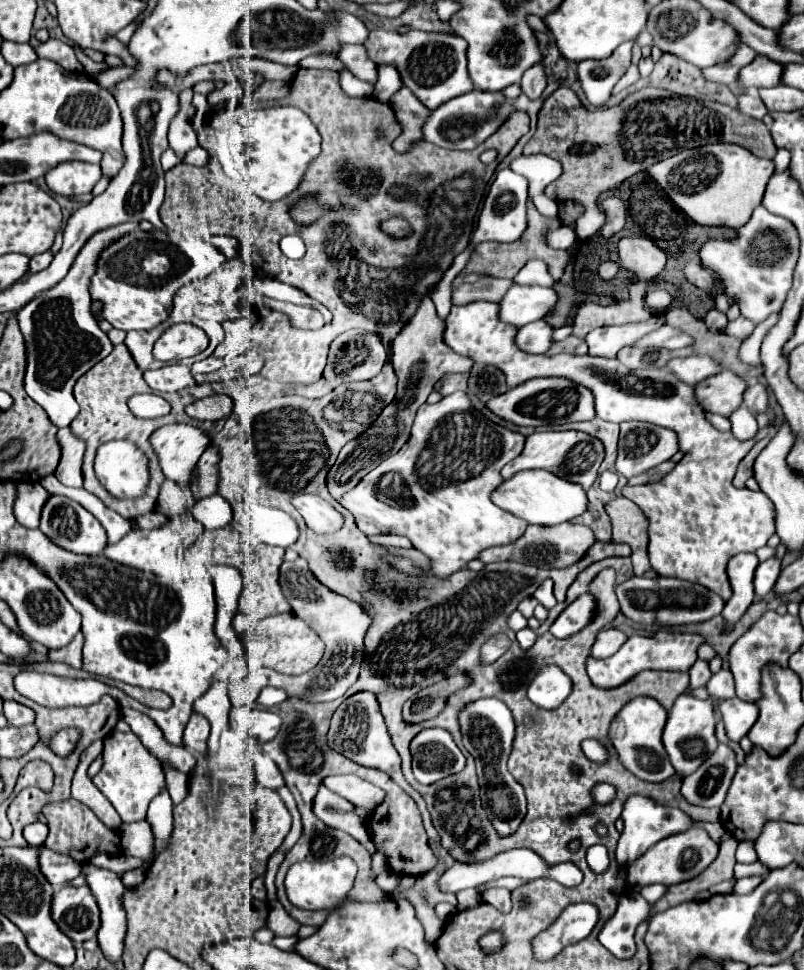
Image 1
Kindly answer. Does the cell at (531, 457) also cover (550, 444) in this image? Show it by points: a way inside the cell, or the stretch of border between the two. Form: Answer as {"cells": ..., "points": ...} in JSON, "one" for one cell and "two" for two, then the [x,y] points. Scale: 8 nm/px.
{"cells":"one","points":[[539,448]]}

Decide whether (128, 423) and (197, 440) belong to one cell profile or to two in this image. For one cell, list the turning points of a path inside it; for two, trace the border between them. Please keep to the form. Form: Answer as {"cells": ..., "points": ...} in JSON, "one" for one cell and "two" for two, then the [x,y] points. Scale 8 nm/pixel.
{"cells":"two","points":[[162,470],[159,465],[158,455],[154,452],[150,442],[152,434],[162,426],[170,424],[184,423],[185,425],[196,426]]}

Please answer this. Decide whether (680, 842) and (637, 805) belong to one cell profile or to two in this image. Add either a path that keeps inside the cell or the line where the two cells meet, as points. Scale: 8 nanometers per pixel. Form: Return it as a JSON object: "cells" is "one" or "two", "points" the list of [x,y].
{"cells":"two","points":[[648,851],[661,839],[666,839],[671,835],[675,835],[675,833],[686,831],[689,827],[702,827],[705,830]]}

